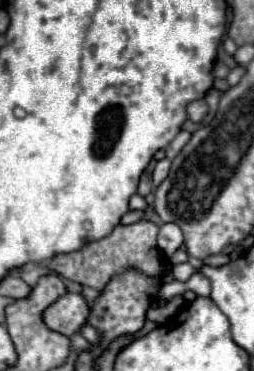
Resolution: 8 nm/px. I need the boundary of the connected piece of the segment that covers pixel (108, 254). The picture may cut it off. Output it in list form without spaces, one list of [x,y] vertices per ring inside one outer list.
[[[140,220],[140,222],[130,224],[130,226],[116,226],[112,230],[112,234],[108,234],[106,238],[88,242],[76,252],[58,254],[50,262],[44,262],[44,266],[48,270],[68,278],[68,280],[74,280],[82,286],[92,286],[96,290],[102,290],[114,274],[120,274],[130,266],[144,272],[144,274],[160,278],[160,268],[164,264],[164,258],[158,252],[156,236],[158,236],[158,226],[148,222],[148,220]]]

